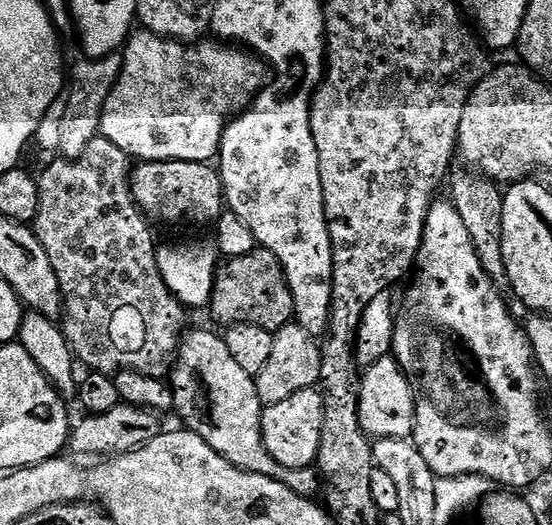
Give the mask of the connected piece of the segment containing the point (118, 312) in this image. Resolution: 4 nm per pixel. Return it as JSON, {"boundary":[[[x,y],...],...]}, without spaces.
{"boundary":[[[101,136],[94,138],[92,144],[88,144],[88,148],[84,148],[84,152],[80,152],[78,158],[58,156],[54,159],[56,159],[55,162],[43,174],[39,173],[37,175],[40,204],[32,223],[32,229],[40,240],[44,252],[48,252],[48,260],[52,260],[52,268],[56,272],[56,280],[60,280],[62,309],[64,311],[64,321],[61,323],[61,327],[70,345],[70,351],[73,352],[75,359],[81,365],[83,362],[87,366],[85,368],[87,371],[96,374],[113,376],[123,372],[133,372],[143,374],[145,378],[165,379],[172,369],[172,359],[177,355],[179,345],[184,337],[184,331],[187,329],[187,311],[182,303],[175,298],[172,291],[168,288],[168,284],[164,284],[164,276],[160,276],[158,246],[156,241],[154,242],[153,232],[150,231],[152,229],[151,223],[138,205],[134,203],[134,196],[130,191],[131,159],[123,150],[116,148],[116,144],[112,144],[112,140]]]}

